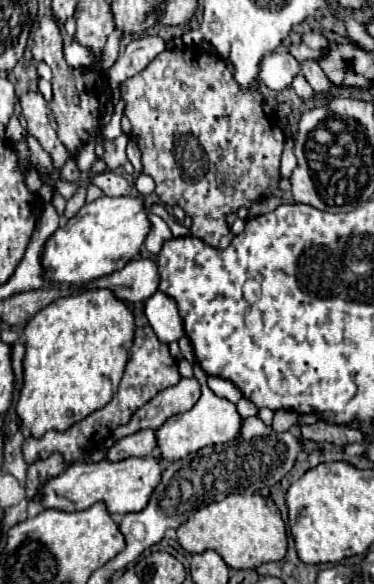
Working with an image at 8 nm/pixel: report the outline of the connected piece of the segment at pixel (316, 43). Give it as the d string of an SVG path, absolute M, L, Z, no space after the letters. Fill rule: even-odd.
M310 32L302 36L302 43L314 50L322 50L326 46L326 38L319 32Z

